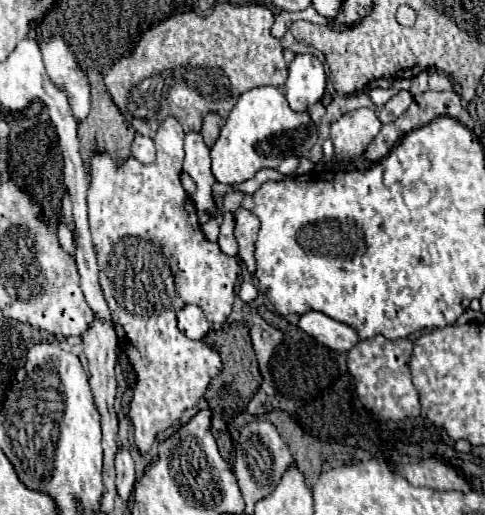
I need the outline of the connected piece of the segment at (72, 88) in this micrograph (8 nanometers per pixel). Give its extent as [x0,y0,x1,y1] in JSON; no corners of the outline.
[40,34,90,120]

